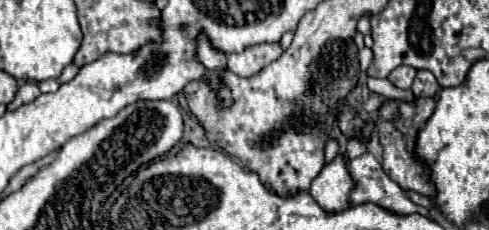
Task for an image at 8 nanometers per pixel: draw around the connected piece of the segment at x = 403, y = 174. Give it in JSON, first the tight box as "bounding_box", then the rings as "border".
{"bounding_box":[377,98,437,198],"border":[[[415,98],[413,104],[397,102],[397,100],[387,100],[381,106],[379,118],[377,118],[379,142],[383,146],[383,170],[403,190],[413,190],[413,192],[423,194],[427,198],[435,198],[437,190],[435,190],[435,184],[431,180],[431,170],[415,154],[415,144],[417,144],[417,134],[423,128],[423,124],[431,118],[433,108],[435,108],[435,100],[433,98]]]}

